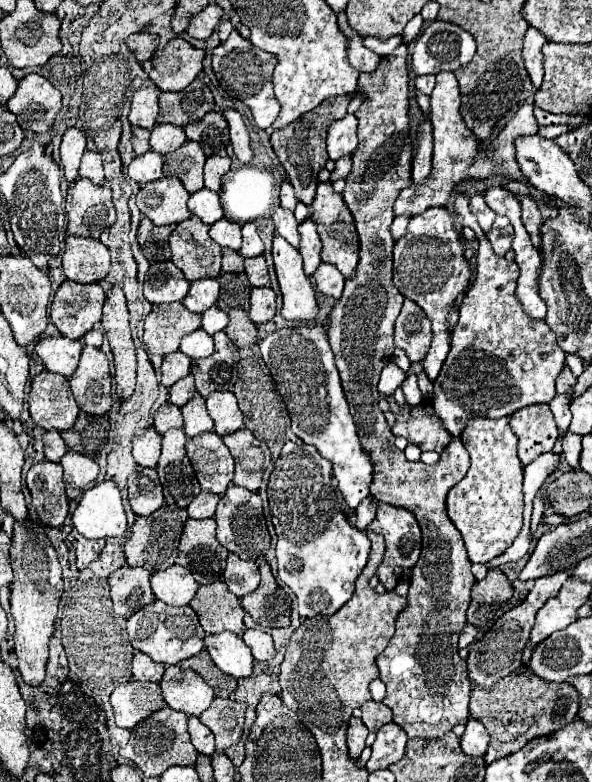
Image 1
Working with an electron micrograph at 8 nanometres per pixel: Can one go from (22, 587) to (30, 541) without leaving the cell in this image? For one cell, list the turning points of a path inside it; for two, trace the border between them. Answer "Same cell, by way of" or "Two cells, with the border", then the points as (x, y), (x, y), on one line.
Same cell, by way of (24, 564)

